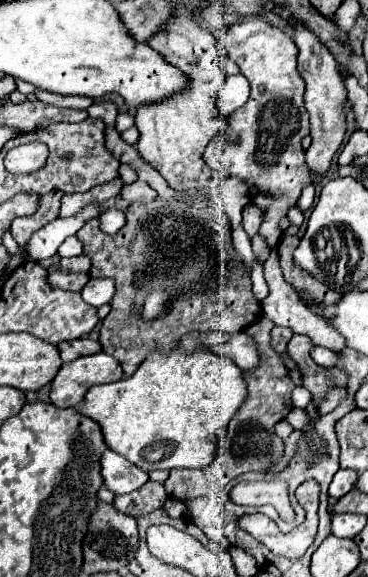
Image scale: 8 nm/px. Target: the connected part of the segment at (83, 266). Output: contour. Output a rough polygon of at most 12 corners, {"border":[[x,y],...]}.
{"border":[[87,256],[61,258],[59,266],[67,272],[87,272]]}

